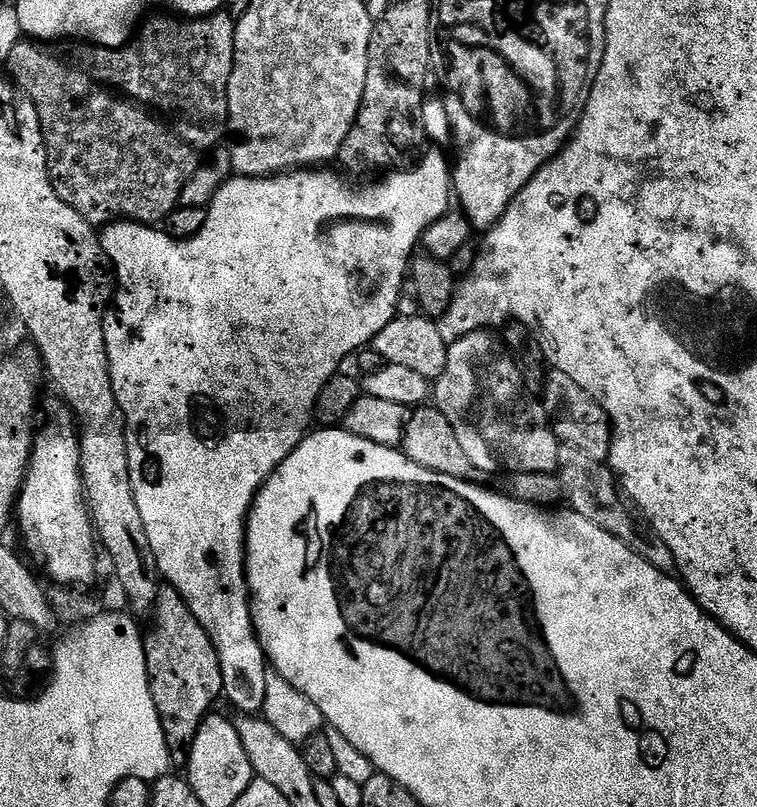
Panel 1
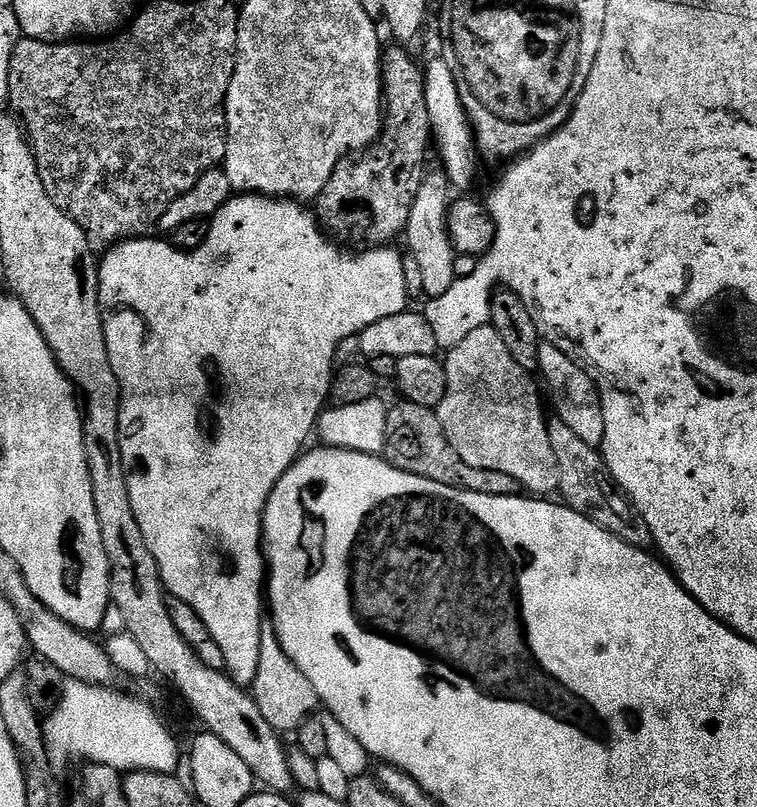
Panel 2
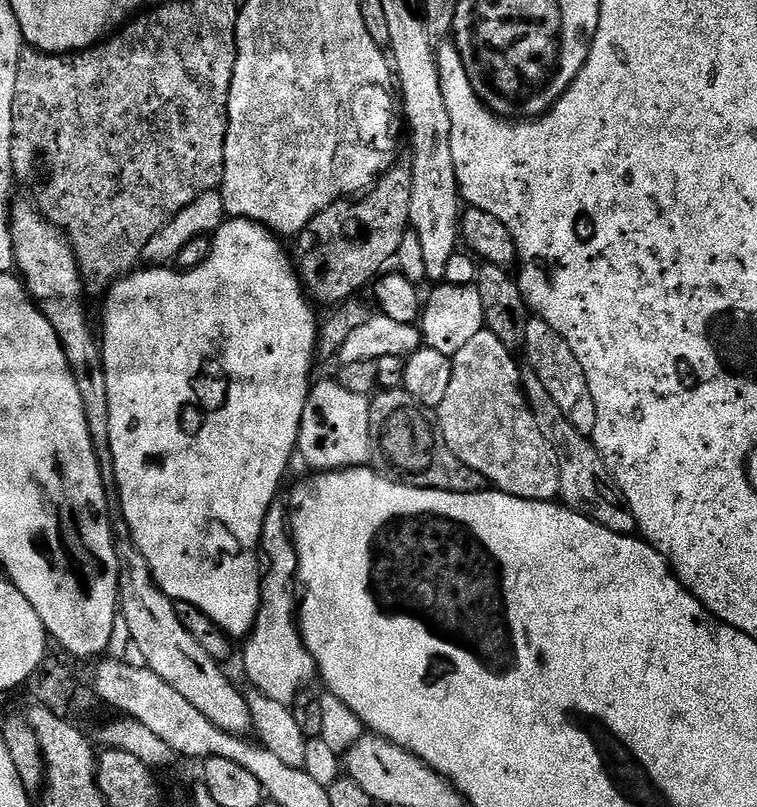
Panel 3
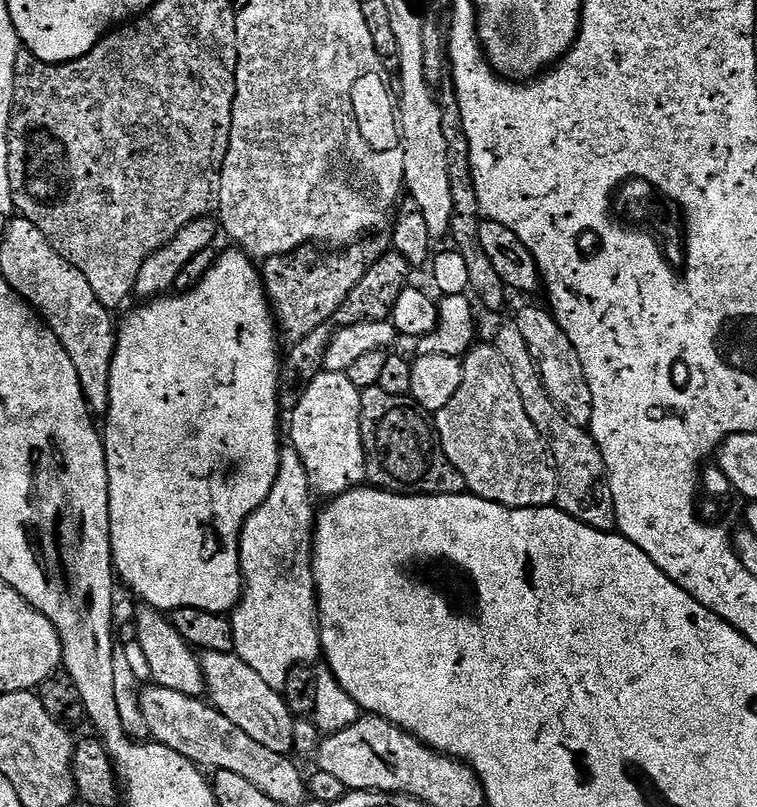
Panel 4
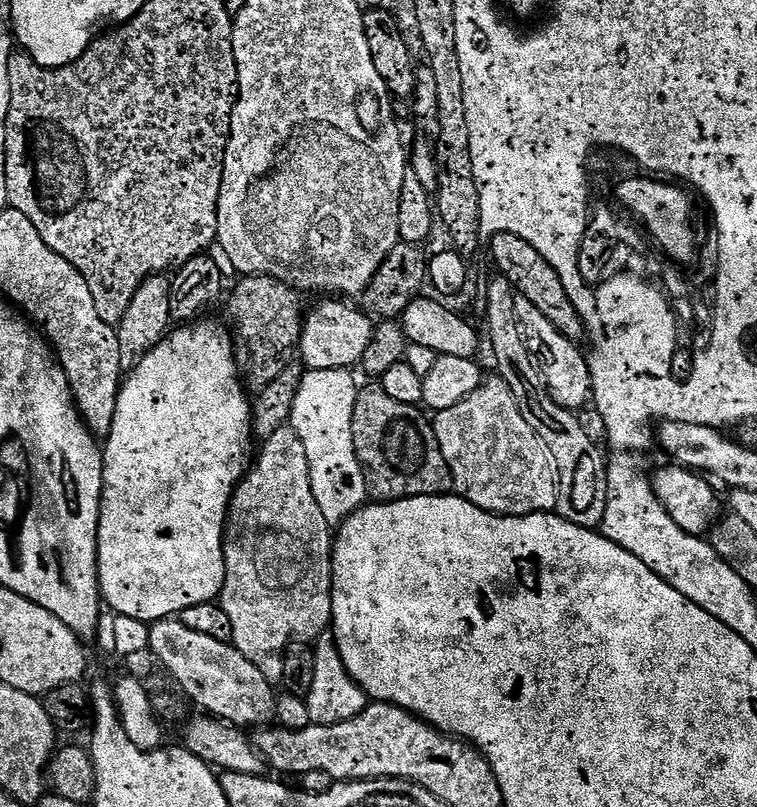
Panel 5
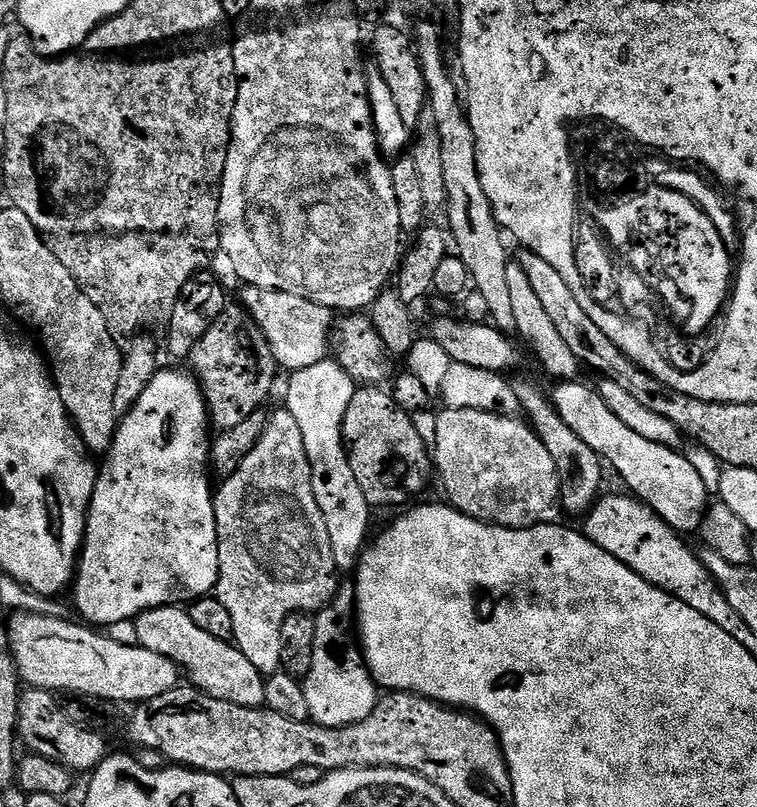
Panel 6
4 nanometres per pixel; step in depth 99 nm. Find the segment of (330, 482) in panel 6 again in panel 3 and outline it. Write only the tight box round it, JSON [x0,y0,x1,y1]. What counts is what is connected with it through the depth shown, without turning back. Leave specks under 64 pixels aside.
[298,379,373,472]

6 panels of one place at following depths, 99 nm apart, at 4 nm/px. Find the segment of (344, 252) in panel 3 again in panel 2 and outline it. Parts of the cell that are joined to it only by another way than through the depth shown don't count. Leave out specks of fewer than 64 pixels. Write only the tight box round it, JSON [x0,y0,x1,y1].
[314,46,432,246]

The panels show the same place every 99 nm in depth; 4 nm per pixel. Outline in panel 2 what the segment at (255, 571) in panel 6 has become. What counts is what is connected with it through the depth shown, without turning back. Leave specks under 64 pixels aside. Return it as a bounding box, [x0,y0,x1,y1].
[250,634,318,734]

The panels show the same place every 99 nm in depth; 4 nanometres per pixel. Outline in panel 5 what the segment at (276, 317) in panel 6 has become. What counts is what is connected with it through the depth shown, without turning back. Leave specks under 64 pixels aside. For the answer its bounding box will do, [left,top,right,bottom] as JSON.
[299,298,374,370]

